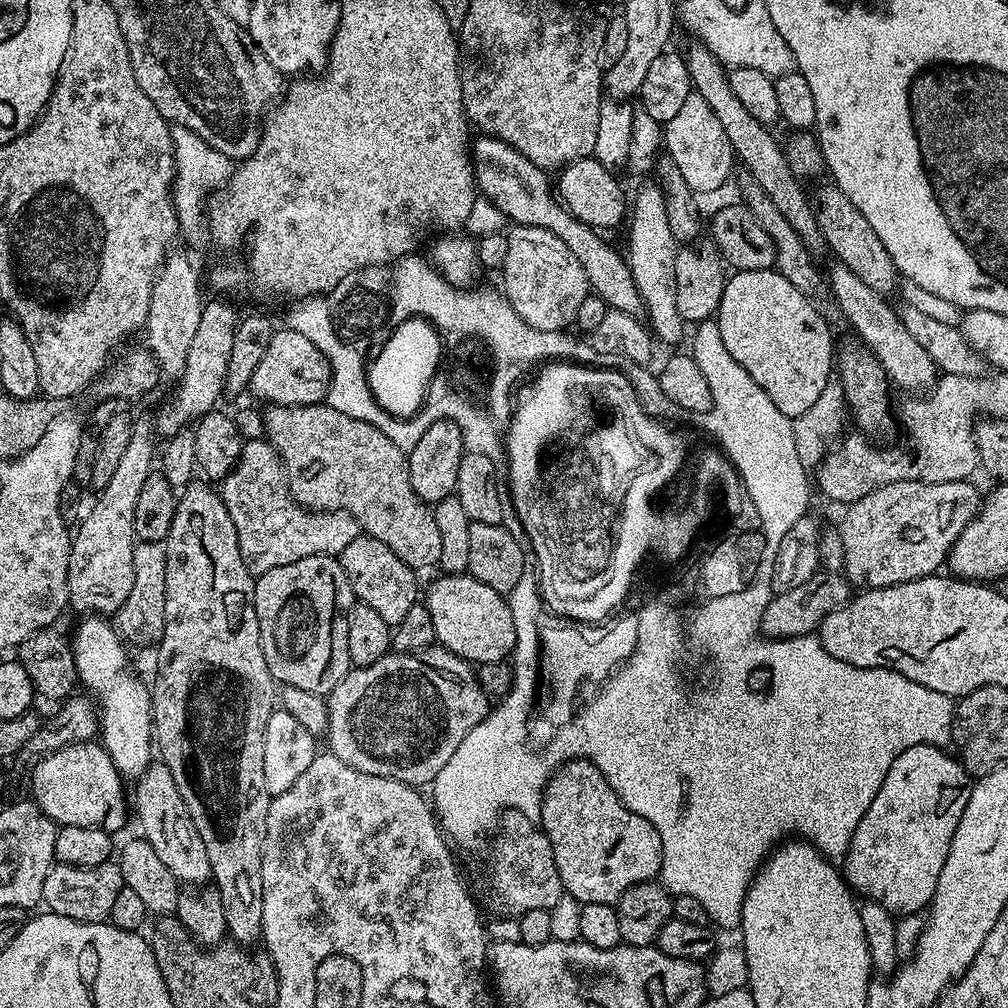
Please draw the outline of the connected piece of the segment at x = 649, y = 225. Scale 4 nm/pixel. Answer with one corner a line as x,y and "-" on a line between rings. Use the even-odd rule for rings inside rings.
649,182
630,204
630,224
626,259
630,274
644,302
643,313
648,316
647,327
653,337
664,344
676,344
684,336
686,322
678,312
676,301
676,283
674,282
674,262
678,251
678,242
670,230
670,221
666,218
666,202
659,184

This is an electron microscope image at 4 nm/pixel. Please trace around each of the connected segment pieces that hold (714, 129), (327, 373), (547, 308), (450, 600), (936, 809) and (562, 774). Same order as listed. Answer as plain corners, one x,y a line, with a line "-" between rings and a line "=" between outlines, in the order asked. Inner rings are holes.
695,90
678,109
678,114
674,114
674,118
663,125
662,148
666,155
674,158
682,178
686,178
686,186
690,186
690,190
697,194
718,191
732,172
734,153
730,138
726,138
726,130
722,130
718,118
714,118
714,110
710,110
706,98
699,96
=
284,326
270,338
270,346
266,346
266,354
262,362
258,362
258,370
250,373
250,379
253,394
260,400
268,400
264,402
289,406
319,404
327,397
332,385
332,368
310,338
=
513,227
507,233
506,262
502,269
504,285
502,291
508,297
510,306
529,324
538,330
565,331
569,326
575,325
578,306
590,295
586,270
582,270
582,262
570,254
566,242
558,238
553,232
541,228
=
444,574
432,584
426,603
430,610
430,618
434,622
436,644
448,648
473,666
484,663
502,663
511,657
515,650
514,618
511,608
503,595
482,582
475,580
470,574
=
919,744
902,750
894,758
894,766
890,766
870,810
858,822
842,864
849,885
857,893
865,892
865,897
878,901
900,918
923,913
931,905
938,874
942,874
946,854
950,854
954,830
962,818
962,810
966,810
966,802
970,802
973,777
955,755
947,756
944,751
935,744
=
571,760
557,769
552,779
548,781
547,788
544,789
544,801
540,807
538,824
548,836
550,846
554,850
554,862
558,866
558,878
562,878
562,886
564,887
565,893
573,896
580,905
602,902
603,904
615,906
622,898
622,894
626,894
634,885
647,884
655,881
660,875
660,867
662,866
662,838
658,834
658,830
654,830
654,826
650,822
646,822
646,818
642,818
638,814
631,812
620,801
618,794
610,786
610,782
606,782
606,778
600,773
598,766
594,766
588,760

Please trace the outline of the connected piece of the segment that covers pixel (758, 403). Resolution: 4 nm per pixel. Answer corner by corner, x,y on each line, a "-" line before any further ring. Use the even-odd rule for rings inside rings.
715,319
701,320
695,325
696,337
692,340
692,348
690,354
698,362
698,366
702,370
702,374
706,378
706,382
710,382
710,394
712,399
710,407
707,409
706,416
712,419
712,425
709,426
708,432
717,440
719,447
725,456
731,460
736,467
736,471
740,473
740,480
744,483
744,490
750,504
756,507
756,516
760,519
758,528
765,534
765,542
772,544
772,548
779,548
779,543
786,533
794,526
794,522
801,520
809,511
808,509
808,476
810,480
809,469
804,467
803,462
798,458
798,446
794,446
794,430
792,429
792,420
786,414
782,414
782,410
778,410
778,406
774,406
774,402
770,402
770,394
766,394
766,390
762,390
762,386
758,386
758,382
754,382
754,378
750,378
750,374
746,374
746,370
742,370
742,366
738,366
738,362
734,362
734,358
730,355
730,350
726,350
726,342
722,342
722,330
718,330

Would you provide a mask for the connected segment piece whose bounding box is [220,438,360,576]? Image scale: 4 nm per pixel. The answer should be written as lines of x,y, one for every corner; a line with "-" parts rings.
264,438
245,441
234,470
221,481
220,488
231,531
238,534
242,560
254,576
301,558
338,556
360,534
339,513
313,512
297,503
289,490
283,460

